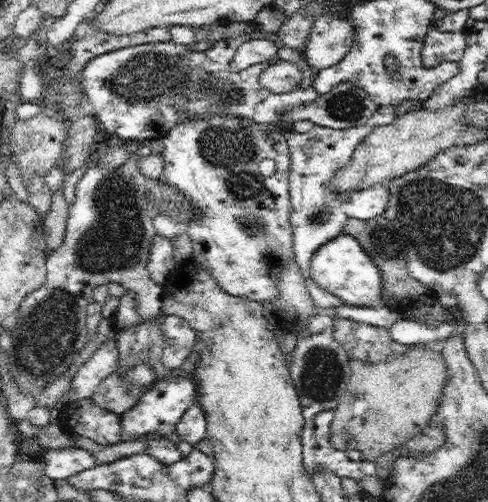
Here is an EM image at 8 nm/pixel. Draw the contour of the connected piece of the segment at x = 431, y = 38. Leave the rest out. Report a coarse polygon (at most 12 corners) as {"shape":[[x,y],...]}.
{"shape":[[431,30],[421,59],[425,67],[459,63],[467,48],[459,31]]}

